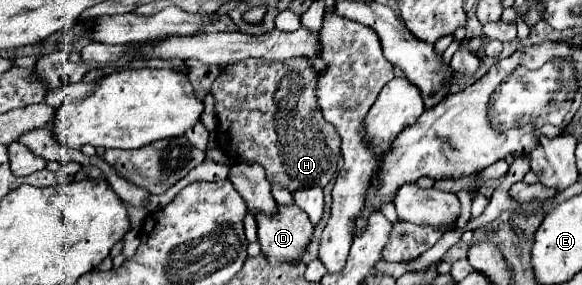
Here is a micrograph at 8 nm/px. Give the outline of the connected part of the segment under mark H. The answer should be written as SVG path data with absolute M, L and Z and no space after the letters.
M295 58L285 62L267 60L243 60L239 64L225 66L221 76L215 78L211 94L215 98L217 112L217 146L231 162L257 162L265 168L269 182L283 184L289 192L307 186L327 186L337 170L341 156L341 140L333 124L323 120L319 104L315 100L315 84L319 74L313 68L313 60Z

